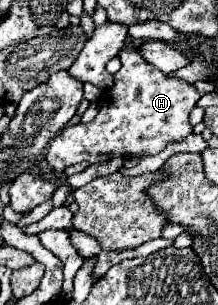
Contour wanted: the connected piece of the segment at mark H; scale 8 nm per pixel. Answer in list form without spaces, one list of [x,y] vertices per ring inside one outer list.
[[[136,45],[124,47],[120,51],[120,61],[122,67],[114,75],[114,85],[110,89],[114,97],[100,103],[94,121],[68,125],[52,139],[52,147],[46,151],[46,161],[56,173],[62,173],[66,167],[80,161],[104,163],[118,155],[156,155],[166,147],[166,143],[180,141],[192,133],[188,115],[200,99],[196,89],[190,83],[168,77],[154,65],[146,63]]]

